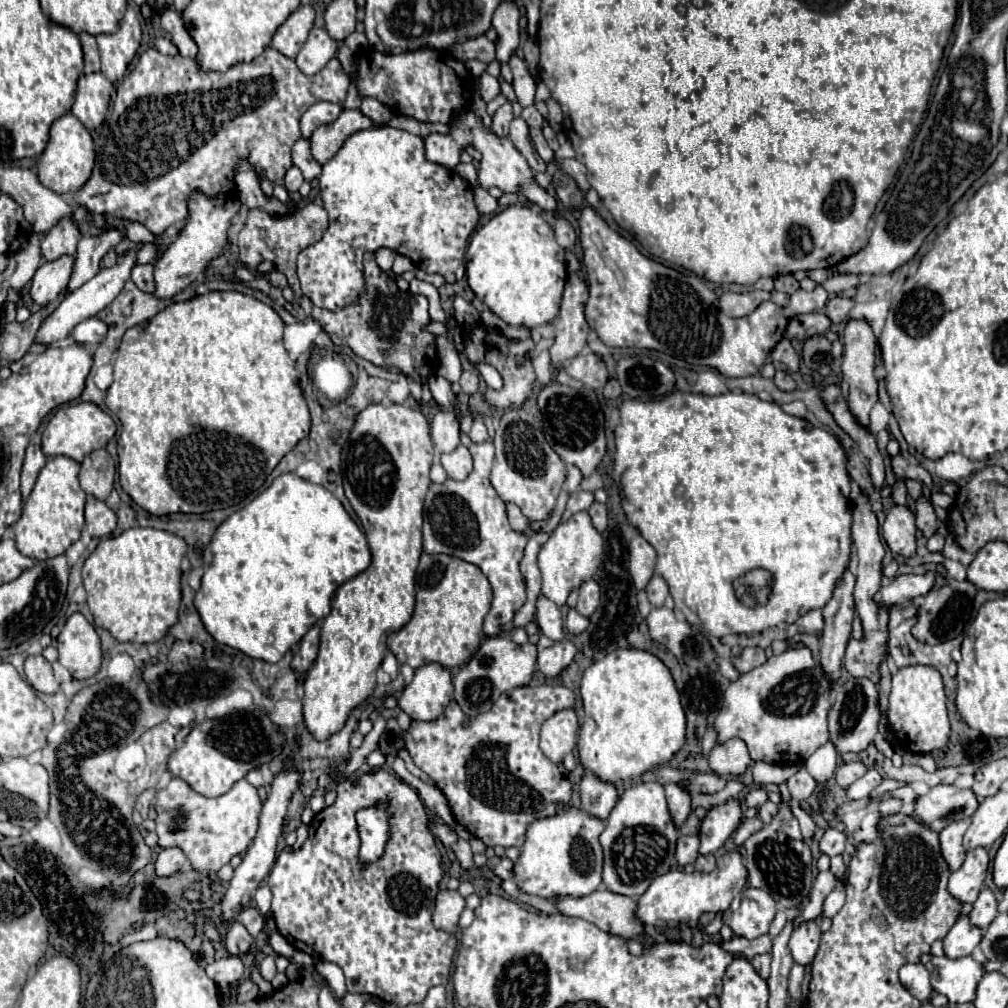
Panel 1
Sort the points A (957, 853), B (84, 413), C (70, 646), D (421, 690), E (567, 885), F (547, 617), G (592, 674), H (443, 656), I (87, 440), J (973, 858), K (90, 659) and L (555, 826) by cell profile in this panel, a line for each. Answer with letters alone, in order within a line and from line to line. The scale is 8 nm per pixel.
A
B I
C K
D
E L
F
G
H
J

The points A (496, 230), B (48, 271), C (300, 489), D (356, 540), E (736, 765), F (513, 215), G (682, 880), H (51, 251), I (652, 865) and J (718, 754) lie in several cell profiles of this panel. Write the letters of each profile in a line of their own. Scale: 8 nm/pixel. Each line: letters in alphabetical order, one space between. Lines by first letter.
A F
B
C D
E J
G
H
I

